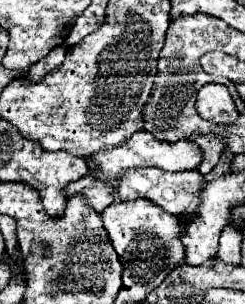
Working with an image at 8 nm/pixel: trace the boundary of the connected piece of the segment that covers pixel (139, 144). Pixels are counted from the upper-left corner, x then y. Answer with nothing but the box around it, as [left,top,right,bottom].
[91,132,203,186]

